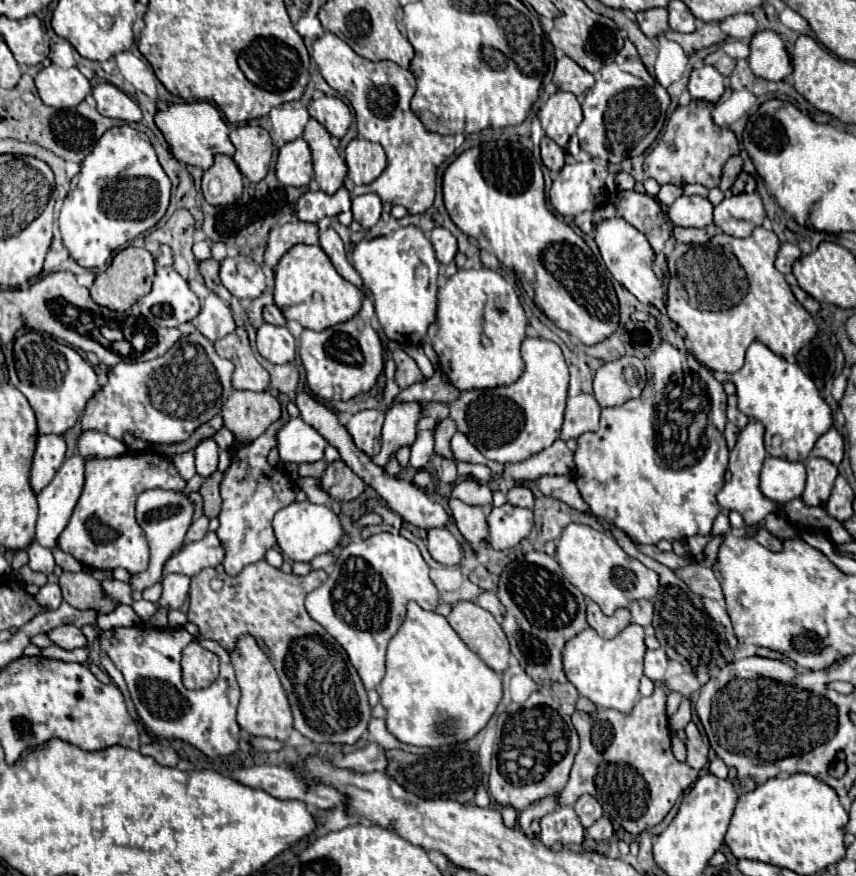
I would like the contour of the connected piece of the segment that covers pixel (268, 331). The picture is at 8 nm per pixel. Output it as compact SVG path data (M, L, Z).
M262 323L256 333L256 349L270 363L290 363L296 357L296 339L286 327Z

